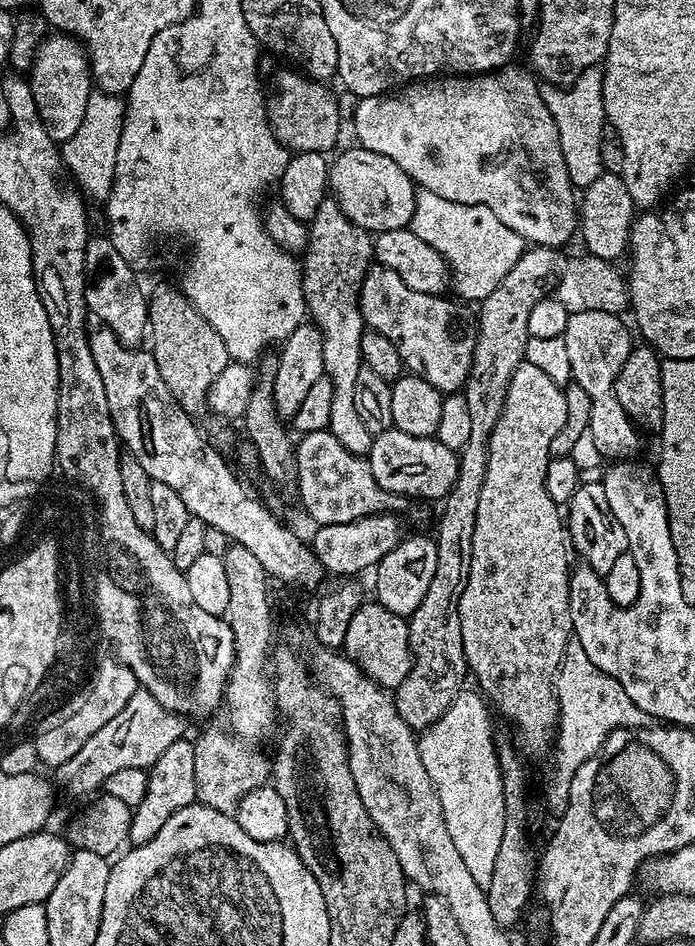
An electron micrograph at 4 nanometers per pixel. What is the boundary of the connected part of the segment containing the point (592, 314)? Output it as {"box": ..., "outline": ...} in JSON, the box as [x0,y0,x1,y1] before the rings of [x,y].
{"box":[563,310,634,402],"outline":[[[602,310],[573,312],[568,318],[563,338],[572,367],[571,382],[582,386],[593,402],[600,402],[604,392],[613,391],[618,378],[618,370],[622,370],[622,366],[626,366],[626,358],[630,358],[634,347],[633,333],[630,328],[630,333],[628,333],[627,326],[620,319],[621,317],[617,313]]]}

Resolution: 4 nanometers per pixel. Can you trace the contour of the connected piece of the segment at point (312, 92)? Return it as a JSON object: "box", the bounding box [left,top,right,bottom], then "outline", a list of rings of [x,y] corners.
{"box":[268,72,340,154],"outline":[[[284,72],[277,82],[280,94],[268,104],[270,123],[281,145],[289,151],[300,153],[316,151],[323,154],[337,144],[340,138],[340,108],[335,96],[326,88],[325,83],[301,73]]]}

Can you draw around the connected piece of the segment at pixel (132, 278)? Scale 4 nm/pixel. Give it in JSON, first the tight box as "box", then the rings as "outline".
{"box":[84,238,149,348],"outline":[[[103,238],[104,240],[89,239],[86,249],[86,256],[89,261],[100,260],[100,265],[96,268],[96,273],[91,273],[90,279],[86,284],[84,297],[88,303],[88,311],[93,317],[97,316],[100,319],[99,323],[103,327],[109,328],[111,332],[118,338],[118,342],[122,342],[127,348],[140,348],[145,343],[146,337],[149,335],[148,327],[148,301],[149,297],[144,296],[142,289],[136,285],[136,276],[133,265],[126,262],[126,258],[122,258],[122,254],[118,254],[118,250],[114,250],[111,239]]]}

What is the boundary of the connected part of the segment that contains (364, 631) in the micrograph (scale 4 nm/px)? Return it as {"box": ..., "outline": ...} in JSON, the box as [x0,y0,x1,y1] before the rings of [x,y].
{"box":[343,602,412,690],"outline":[[[375,602],[361,603],[360,608],[350,618],[350,626],[346,626],[346,642],[343,651],[349,660],[353,660],[359,671],[376,684],[394,690],[410,674],[412,651],[410,650],[410,634],[408,620],[398,614],[390,614],[386,606]]]}

